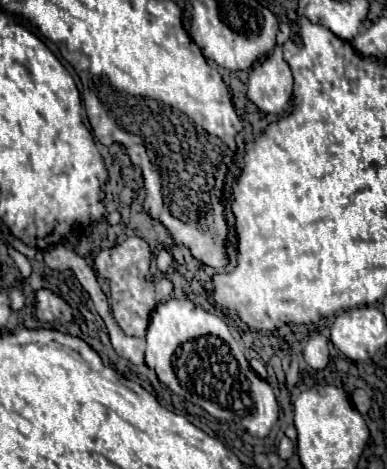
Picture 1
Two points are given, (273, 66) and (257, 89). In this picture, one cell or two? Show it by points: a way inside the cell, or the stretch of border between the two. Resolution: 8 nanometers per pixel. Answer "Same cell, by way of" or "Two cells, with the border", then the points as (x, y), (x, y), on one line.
Same cell, by way of (267, 83), (255, 87)

